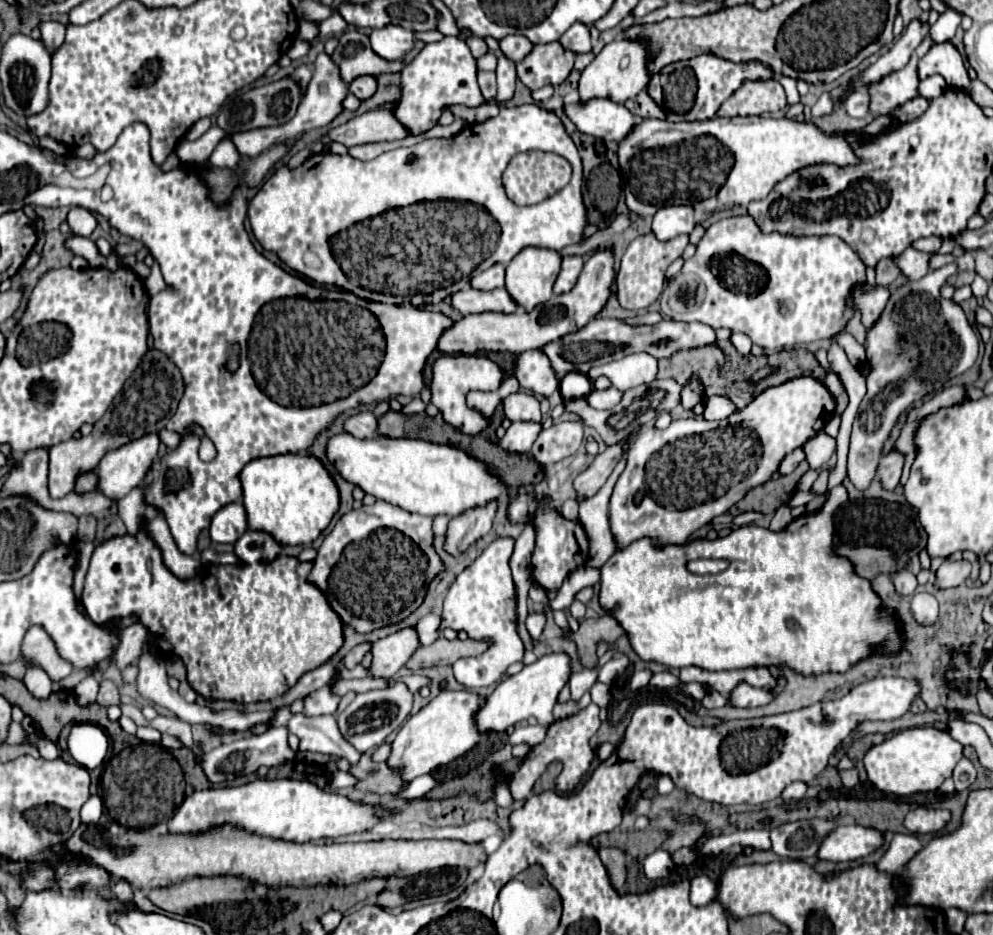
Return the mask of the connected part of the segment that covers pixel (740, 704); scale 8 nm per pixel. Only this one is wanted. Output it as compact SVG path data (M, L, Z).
M780 677L777 680L777 688L773 692L769 692L769 690L753 688L747 682L741 682L739 686L735 686L735 690L731 694L727 694L727 700L729 700L731 706L737 706L737 708L757 708L757 706L765 706L765 704L769 704L783 690L785 683L786 680Z

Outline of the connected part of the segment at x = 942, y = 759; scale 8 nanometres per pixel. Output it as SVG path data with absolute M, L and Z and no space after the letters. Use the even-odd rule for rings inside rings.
M917 726L907 728L879 746L873 746L865 754L863 763L869 780L889 796L911 796L915 792L935 792L953 772L955 764L961 760L963 746L955 742L945 730L937 730L933 726Z

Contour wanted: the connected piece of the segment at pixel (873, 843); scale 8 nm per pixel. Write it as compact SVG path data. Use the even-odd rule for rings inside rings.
M839 824L827 838L823 838L817 858L831 862L851 862L871 854L883 844L881 832L863 828L859 824Z

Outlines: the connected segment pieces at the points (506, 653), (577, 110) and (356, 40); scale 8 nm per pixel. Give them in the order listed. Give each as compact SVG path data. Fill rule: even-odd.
M511 536L495 538L483 550L483 554L455 578L445 598L445 608L441 618L442 631L445 626L449 626L457 632L461 630L467 632L469 638L489 640L489 648L483 654L469 660L457 660L453 664L455 680L467 688L489 686L499 682L509 666L513 662L519 662L525 652L523 642L517 634L517 598L515 598L515 582L511 578L511 568L509 568L509 558L513 548L515 548L515 538Z
M591 98L587 102L577 100L573 104L565 104L563 110L579 132L601 140L619 142L635 124L633 114L623 104L607 98Z
M349 28L339 40L339 46L333 54L333 62L341 68L341 78L349 84L357 76L379 76L379 74L391 74L403 70L405 62L395 60L387 62L385 58L379 58L365 34L361 34L355 28Z

